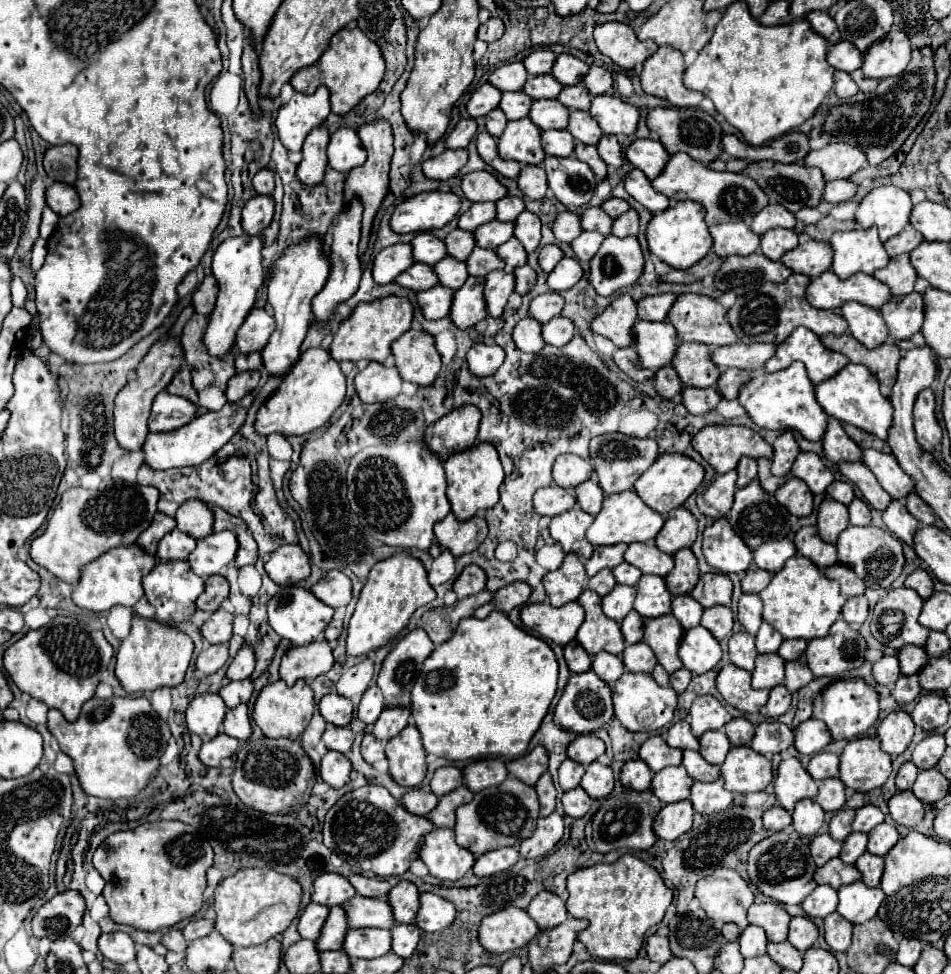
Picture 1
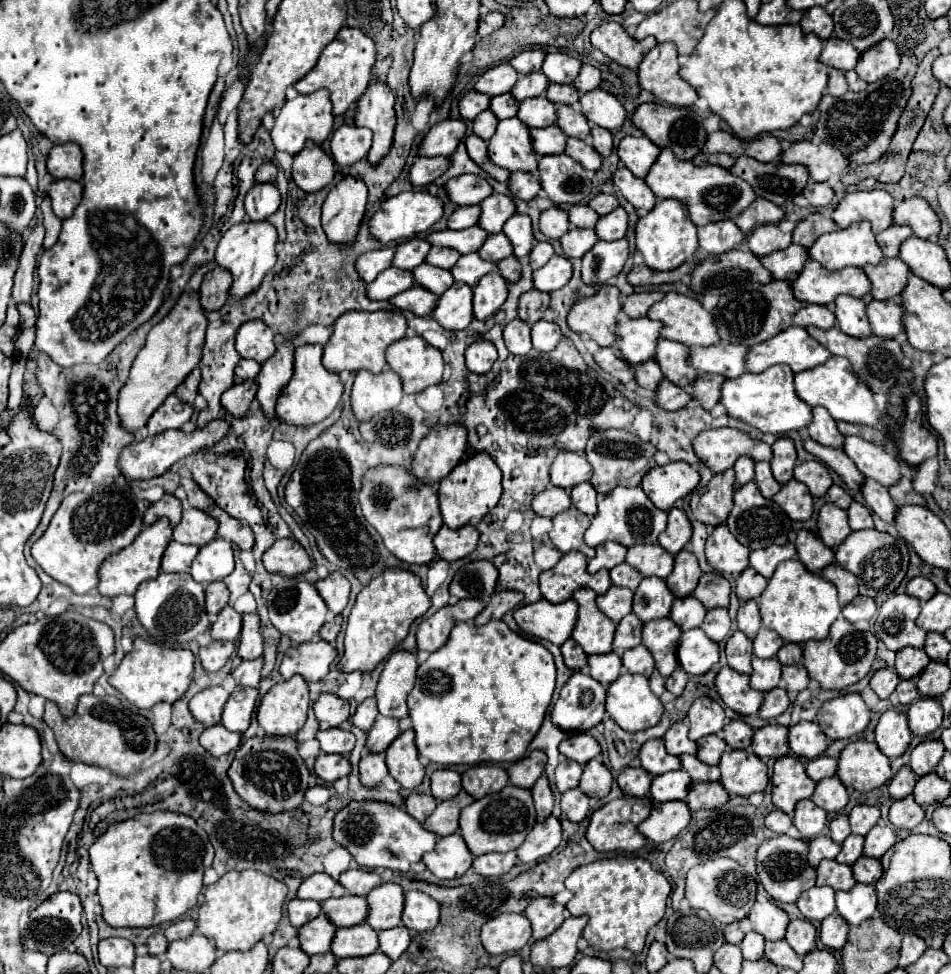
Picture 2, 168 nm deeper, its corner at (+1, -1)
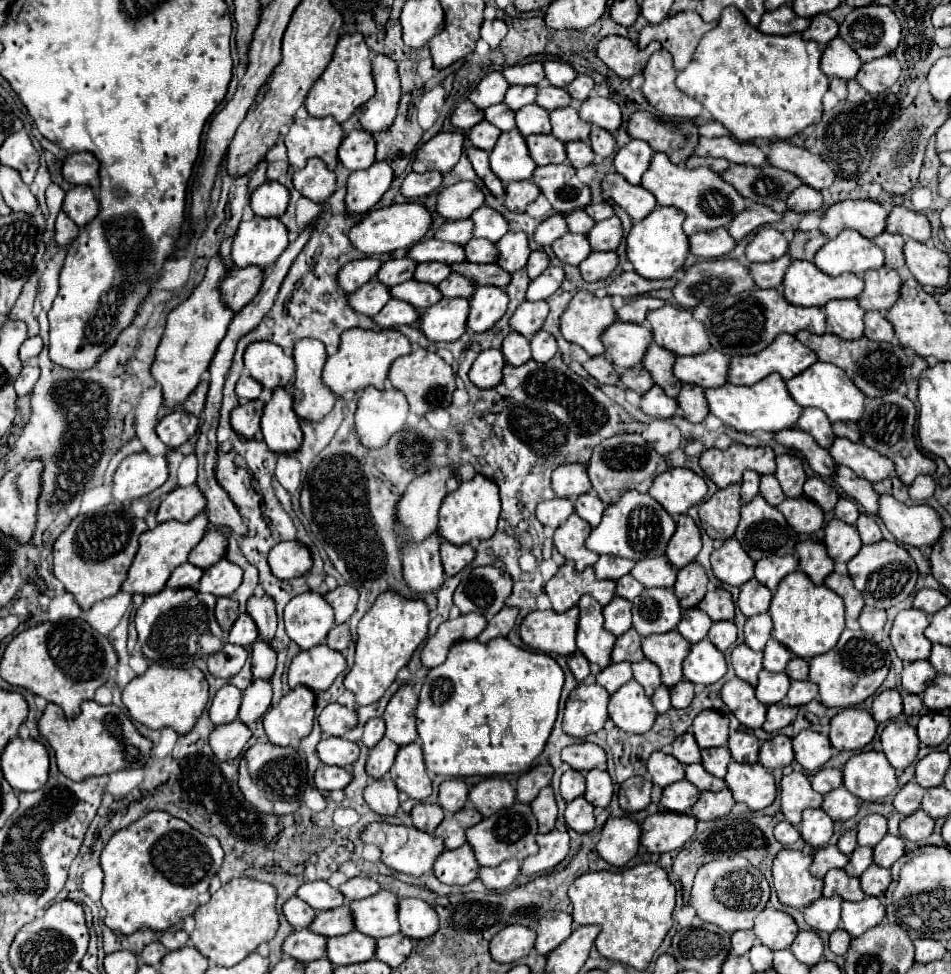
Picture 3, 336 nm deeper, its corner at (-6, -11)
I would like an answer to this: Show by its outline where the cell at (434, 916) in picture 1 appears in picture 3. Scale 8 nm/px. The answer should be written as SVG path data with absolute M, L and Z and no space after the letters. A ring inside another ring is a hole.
M403 898L397 904L397 918L401 926L401 934L413 940L427 938L435 934L435 928L439 928L439 918L431 906L423 900L415 898Z

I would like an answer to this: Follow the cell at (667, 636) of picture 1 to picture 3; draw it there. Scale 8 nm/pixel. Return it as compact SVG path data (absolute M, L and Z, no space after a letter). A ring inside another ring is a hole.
M677 630L643 638L643 654L647 660L659 666L661 680L667 688L675 686L683 678L681 664L689 650L691 644L683 642L683 636Z

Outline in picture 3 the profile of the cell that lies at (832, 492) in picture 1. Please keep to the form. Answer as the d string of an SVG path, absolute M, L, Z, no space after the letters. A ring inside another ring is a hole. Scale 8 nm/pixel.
M841 498L835 506L835 516L847 524L855 524L857 522L857 516L859 516L859 510L857 510L857 504L849 498Z

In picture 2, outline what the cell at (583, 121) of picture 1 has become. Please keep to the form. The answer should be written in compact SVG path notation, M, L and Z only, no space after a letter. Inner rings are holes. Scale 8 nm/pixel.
M558 106L556 114L558 114L556 124L564 130L566 136L574 136L580 140L586 140L590 136L588 120L580 110L574 110L574 106Z

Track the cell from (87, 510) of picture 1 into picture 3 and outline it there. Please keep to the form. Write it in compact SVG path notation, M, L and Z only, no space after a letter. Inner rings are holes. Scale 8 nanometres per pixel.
M117 504L113 510L105 506L95 514L73 518L69 528L57 538L53 546L53 572L63 582L65 590L75 596L81 610L89 610L95 602L115 596L121 590L137 554L137 540L145 530L145 520L135 518L127 506Z

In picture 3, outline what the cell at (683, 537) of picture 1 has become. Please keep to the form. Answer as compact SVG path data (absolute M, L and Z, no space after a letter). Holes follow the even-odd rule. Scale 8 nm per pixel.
M681 514L677 520L677 530L667 544L665 556L675 568L683 568L695 560L699 550L701 550L699 528L689 514Z

